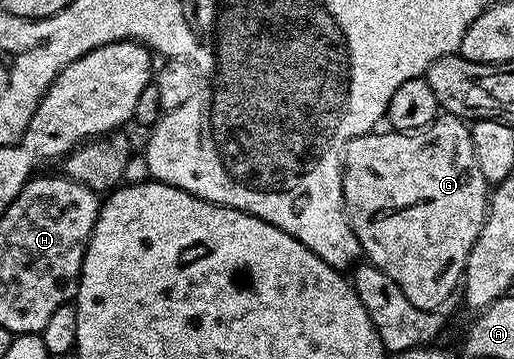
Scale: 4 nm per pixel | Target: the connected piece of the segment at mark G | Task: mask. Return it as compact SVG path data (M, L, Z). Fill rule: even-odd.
M443 114L436 119L434 124L418 132L379 131L372 130L366 132L364 136L353 138L341 153L343 157L343 210L347 214L353 234L357 234L357 242L362 255L375 267L380 268L385 274L389 274L389 278L393 278L393 282L397 282L397 286L401 286L401 294L405 294L405 298L409 298L409 302L413 306L428 310L442 309L441 306L450 298L451 291L460 287L463 279L463 267L467 265L469 258L469 250L473 250L473 242L477 242L477 234L481 234L481 226L487 217L489 185L481 174L481 166L477 166L477 154L473 154L471 129L466 119Z

